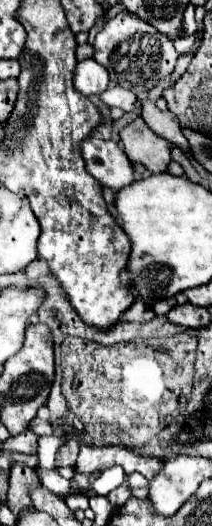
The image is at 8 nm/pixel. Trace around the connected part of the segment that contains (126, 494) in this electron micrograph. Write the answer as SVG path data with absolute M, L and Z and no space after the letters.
M122 482L116 490L112 490L112 492L108 494L108 500L110 500L110 504L112 504L114 508L118 508L118 506L122 506L130 496L132 496L132 492L130 492L128 482Z

